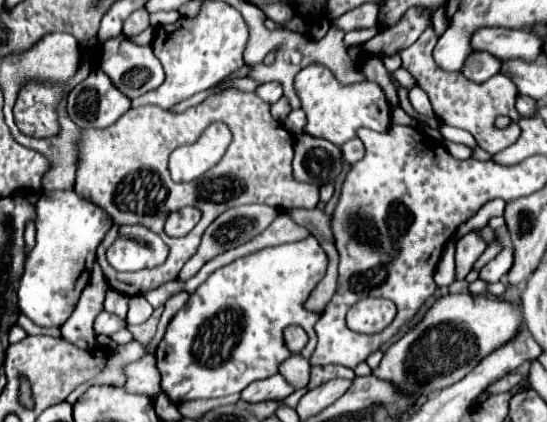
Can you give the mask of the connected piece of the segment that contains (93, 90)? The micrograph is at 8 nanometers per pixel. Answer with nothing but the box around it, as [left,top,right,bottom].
[66,71,130,129]

